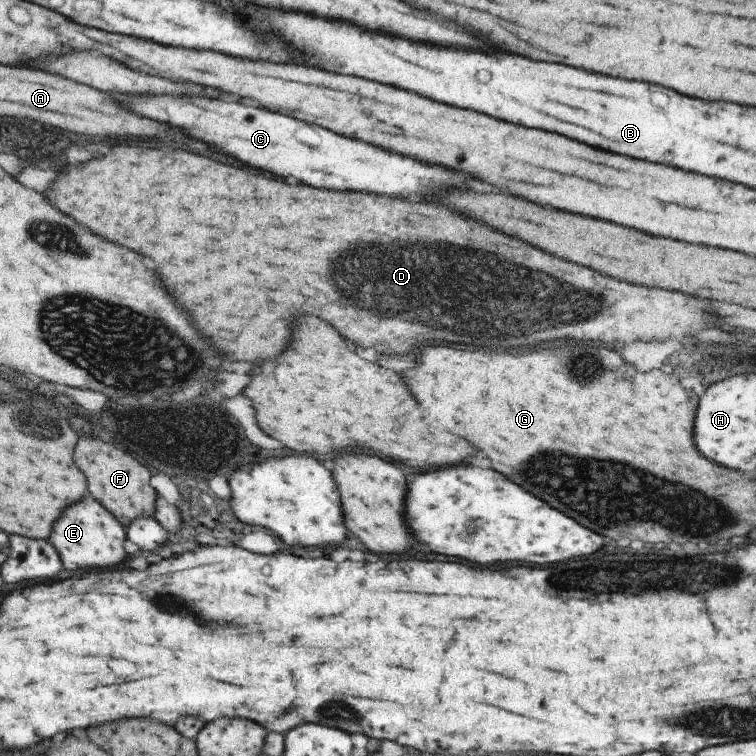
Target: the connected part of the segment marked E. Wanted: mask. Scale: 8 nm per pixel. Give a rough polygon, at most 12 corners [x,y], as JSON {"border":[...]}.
{"border":[[87,495],[48,541],[69,572],[123,564],[125,529]]}

